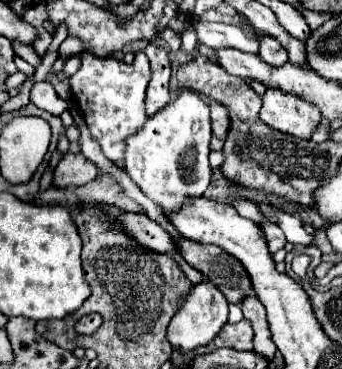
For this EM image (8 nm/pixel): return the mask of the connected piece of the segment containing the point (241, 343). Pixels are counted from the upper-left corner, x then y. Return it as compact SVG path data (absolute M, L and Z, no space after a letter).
M242 319L240 323L236 325L222 325L218 337L212 341L212 345L206 345L206 347L200 347L196 349L196 353L210 353L214 349L220 349L220 347L232 347L232 349L238 349L238 351L252 351L252 325L248 319Z

